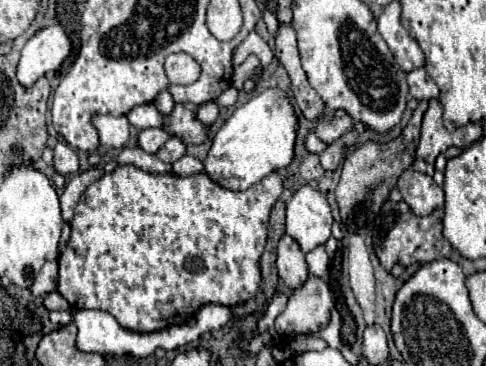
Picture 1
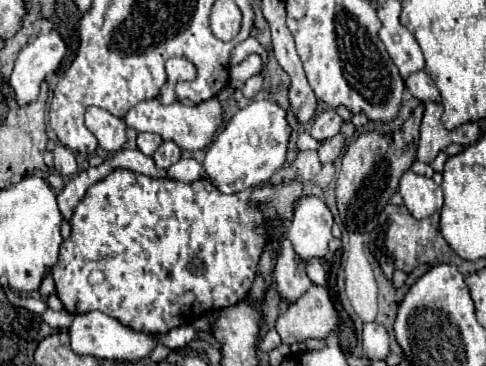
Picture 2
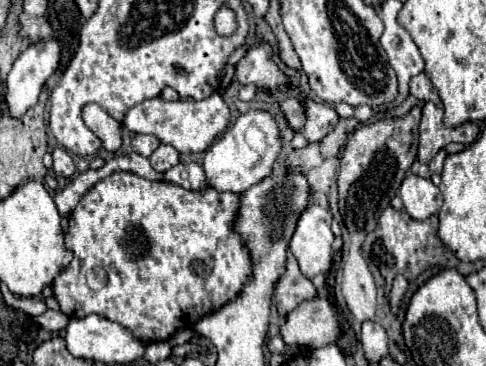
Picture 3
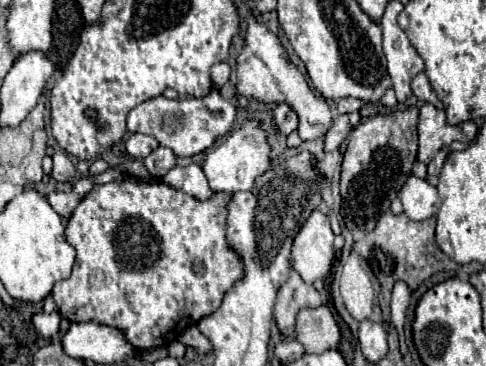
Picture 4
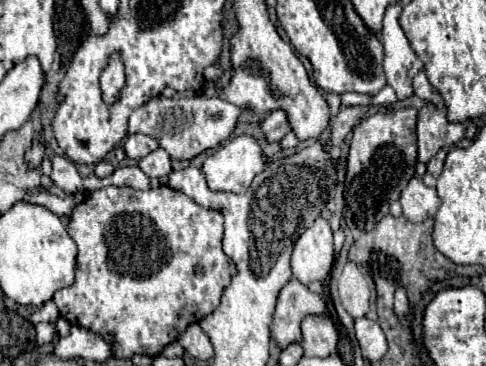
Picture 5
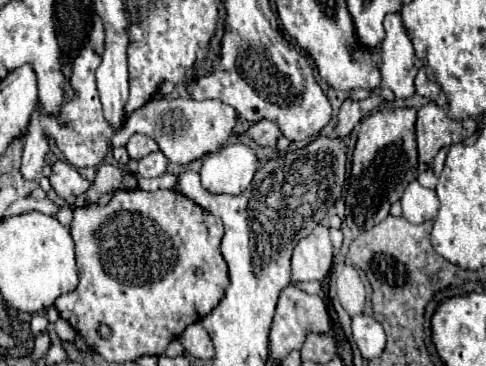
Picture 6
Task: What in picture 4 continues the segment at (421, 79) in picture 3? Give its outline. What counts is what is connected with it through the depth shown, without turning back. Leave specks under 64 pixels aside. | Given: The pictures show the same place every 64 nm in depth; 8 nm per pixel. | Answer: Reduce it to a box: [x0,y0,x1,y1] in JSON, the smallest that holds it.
[412,72,444,108]

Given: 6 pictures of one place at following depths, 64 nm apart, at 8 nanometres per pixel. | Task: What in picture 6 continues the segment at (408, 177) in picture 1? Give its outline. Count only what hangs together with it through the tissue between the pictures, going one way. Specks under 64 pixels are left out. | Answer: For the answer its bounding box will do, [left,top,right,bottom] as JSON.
[400,180,440,224]

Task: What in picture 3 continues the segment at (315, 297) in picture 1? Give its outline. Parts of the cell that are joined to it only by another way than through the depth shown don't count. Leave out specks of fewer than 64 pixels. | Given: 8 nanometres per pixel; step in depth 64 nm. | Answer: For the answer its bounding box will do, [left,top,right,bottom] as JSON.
[282,296,340,348]

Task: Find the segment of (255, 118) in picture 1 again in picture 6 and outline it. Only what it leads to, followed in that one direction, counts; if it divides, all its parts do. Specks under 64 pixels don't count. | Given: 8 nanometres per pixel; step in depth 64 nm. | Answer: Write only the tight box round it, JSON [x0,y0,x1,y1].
[200,144,258,196]

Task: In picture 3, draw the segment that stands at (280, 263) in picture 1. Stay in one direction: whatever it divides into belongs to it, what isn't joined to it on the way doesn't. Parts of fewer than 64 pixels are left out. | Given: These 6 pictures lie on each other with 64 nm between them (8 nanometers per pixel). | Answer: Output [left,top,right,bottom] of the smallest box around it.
[276,252,316,316]

